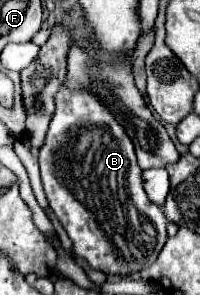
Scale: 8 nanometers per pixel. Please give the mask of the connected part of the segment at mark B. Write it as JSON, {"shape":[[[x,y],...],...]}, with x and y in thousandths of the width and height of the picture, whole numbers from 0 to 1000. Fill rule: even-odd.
{"shape":[[[305,285],[275,325],[275,386],[245,420],[235,468],[195,515],[205,617],[245,698],[315,759],[335,800],[365,820],[365,861],[415,875],[455,915],[505,915],[545,929],[685,929],[705,908],[765,895],[835,814],[825,759],[835,739],[785,692],[735,678],[735,658],[705,624],[705,569],[675,536],[655,468],[555,386],[555,373],[425,298],[345,298]]]}

